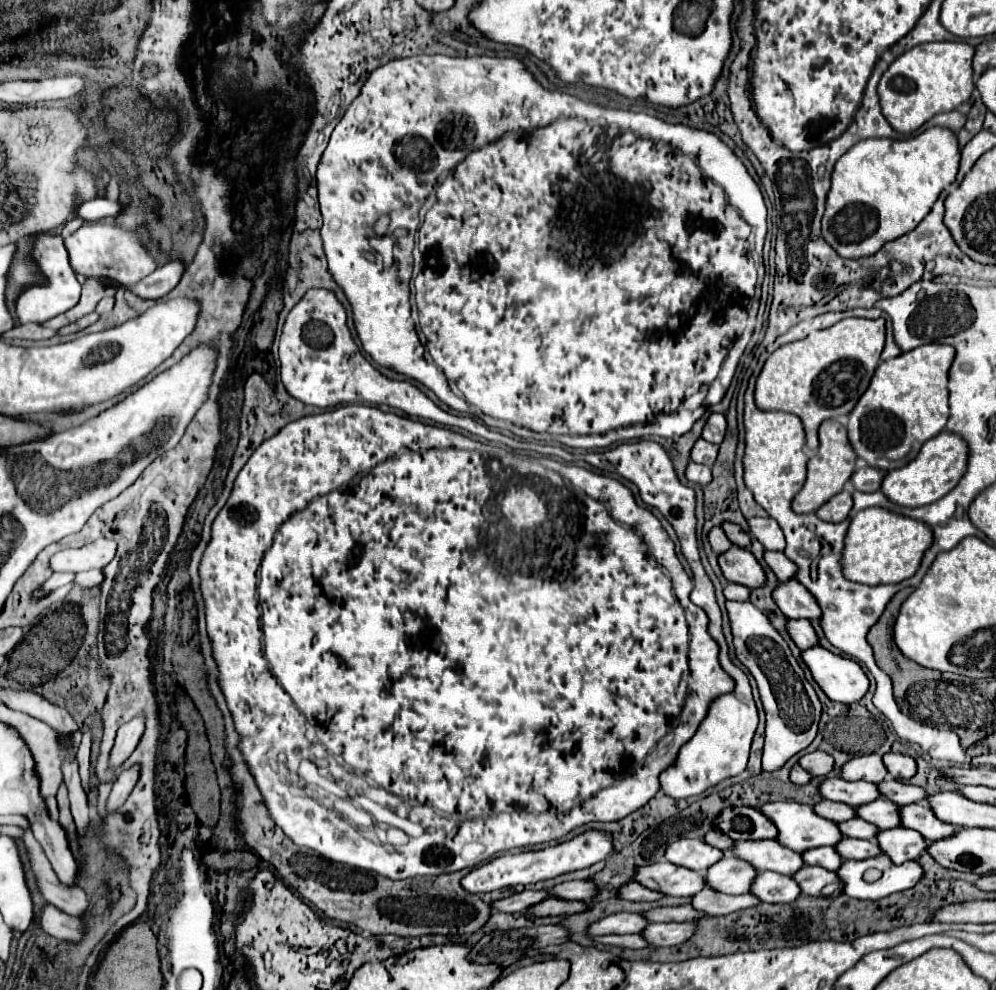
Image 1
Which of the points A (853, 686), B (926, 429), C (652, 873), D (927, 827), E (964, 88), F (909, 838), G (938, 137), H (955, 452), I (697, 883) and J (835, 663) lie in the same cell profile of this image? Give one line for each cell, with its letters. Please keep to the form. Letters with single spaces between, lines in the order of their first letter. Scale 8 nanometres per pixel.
A J
B
C I
D
E
F
G
H

